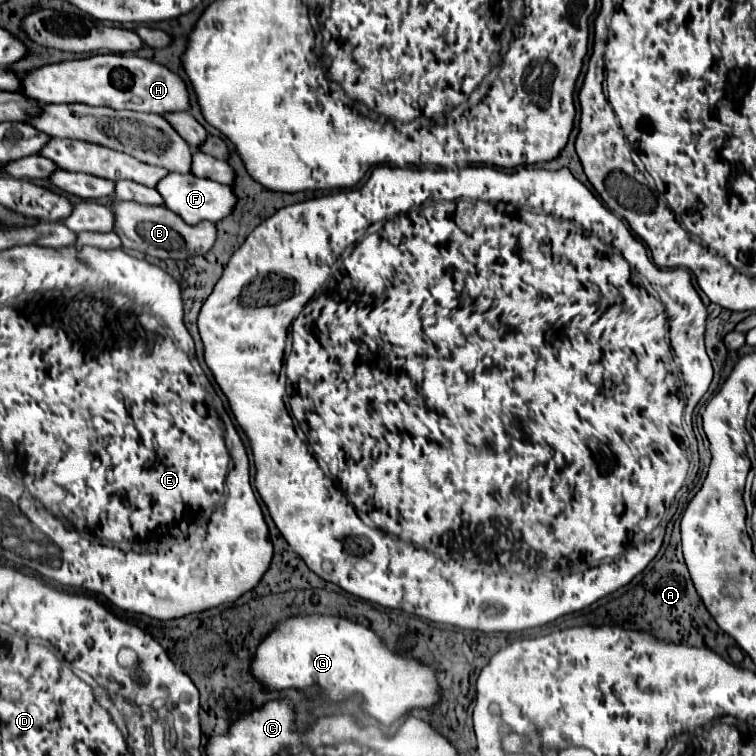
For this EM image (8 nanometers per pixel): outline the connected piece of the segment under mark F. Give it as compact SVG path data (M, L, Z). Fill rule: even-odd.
M170 172L168 176L164 176L156 184L156 190L160 192L166 208L176 212L186 224L196 224L200 220L210 220L210 222L222 220L232 210L232 204L236 204L236 198L232 196L232 188L230 186L212 182L212 180L206 180L206 178L196 178L192 174Z

